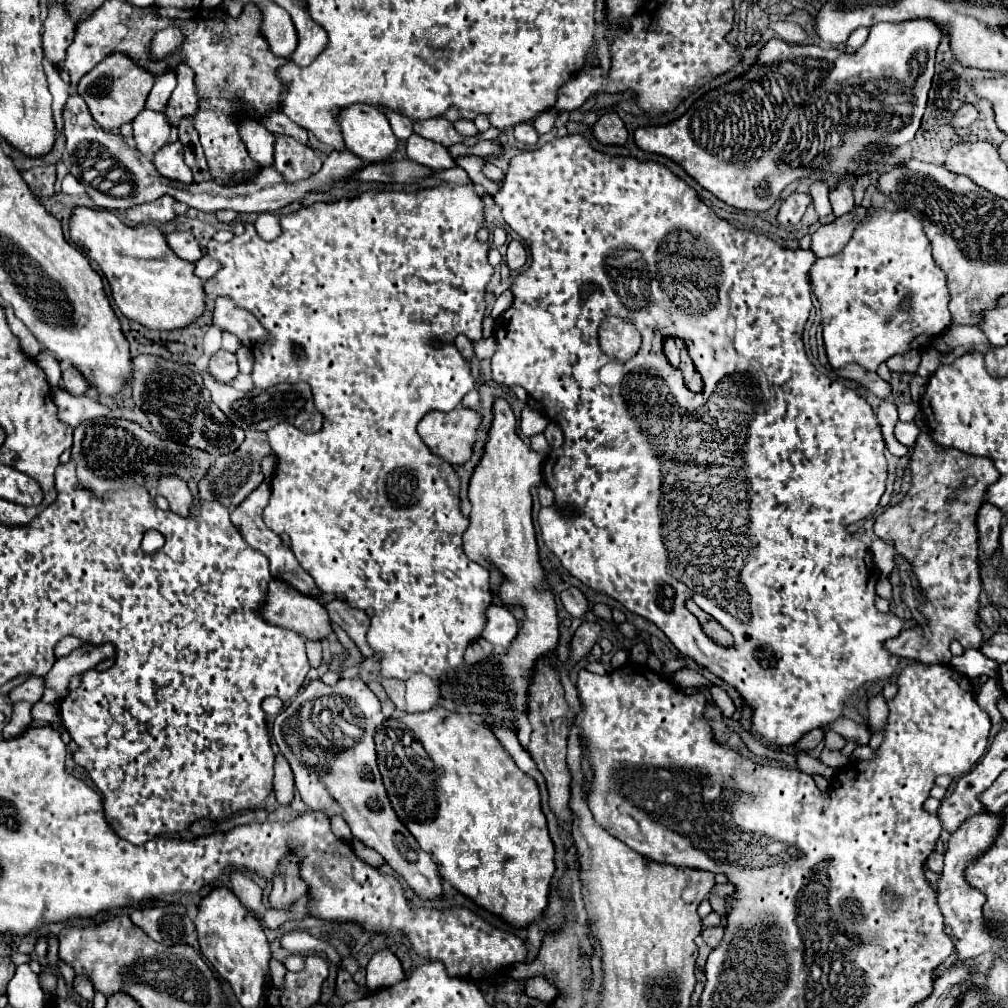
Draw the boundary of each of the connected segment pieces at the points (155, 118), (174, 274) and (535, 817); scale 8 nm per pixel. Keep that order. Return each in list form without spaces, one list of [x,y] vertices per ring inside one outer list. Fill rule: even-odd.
[[[143,109],[139,117],[133,121],[133,139],[137,151],[143,155],[151,155],[159,151],[171,133],[171,125],[167,123],[165,113],[155,113],[149,109]]]
[[[77,207],[73,209],[69,229],[71,241],[101,267],[111,285],[113,301],[127,319],[147,329],[177,331],[205,313],[203,281],[193,273],[195,265],[177,257],[155,225],[129,227],[111,211]]]
[[[439,705],[439,707],[435,707],[427,713],[405,715],[403,719],[387,719],[375,735],[375,745],[377,745],[379,771],[383,775],[383,783],[385,783],[387,795],[391,799],[391,805],[393,805],[395,813],[399,815],[399,819],[403,821],[403,825],[417,839],[419,847],[433,857],[433,861],[437,863],[439,875],[445,881],[449,881],[459,893],[463,893],[465,897],[475,901],[479,907],[483,907],[485,911],[489,911],[493,915],[499,915],[505,923],[509,923],[517,929],[537,923],[543,917],[543,913],[549,905],[549,889],[551,889],[551,879],[553,879],[553,873],[555,873],[555,861],[553,861],[555,847],[553,847],[553,841],[551,841],[549,831],[547,831],[545,815],[541,811],[541,799],[539,799],[537,783],[515,765],[515,761],[509,757],[509,753],[501,747],[501,743],[493,735],[493,731],[481,727],[477,723],[477,719],[469,713],[465,713],[465,715],[463,713],[451,713],[451,711],[447,711]]]

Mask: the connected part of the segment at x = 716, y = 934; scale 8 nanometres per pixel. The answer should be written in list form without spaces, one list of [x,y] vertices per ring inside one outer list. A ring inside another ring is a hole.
[[[705,927],[703,933],[701,933],[701,937],[705,939],[707,945],[717,947],[721,943],[721,939],[723,939],[723,927]]]

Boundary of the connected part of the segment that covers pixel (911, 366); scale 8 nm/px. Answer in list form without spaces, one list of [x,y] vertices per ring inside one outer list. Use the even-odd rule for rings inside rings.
[[[907,351],[903,355],[895,355],[895,357],[887,359],[887,367],[895,373],[915,373],[919,367],[919,353]]]

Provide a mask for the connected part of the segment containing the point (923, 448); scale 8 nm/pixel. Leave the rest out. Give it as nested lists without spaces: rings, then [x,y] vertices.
[[[919,433],[905,469],[911,473],[907,495],[875,519],[873,531],[883,541],[893,541],[897,553],[911,563],[919,581],[923,603],[921,615],[927,619],[925,635],[919,647],[893,639],[893,655],[921,663],[949,663],[949,643],[957,639],[965,649],[981,649],[983,635],[979,629],[979,559],[975,519],[983,495],[999,479],[989,457],[975,457],[957,449],[933,445],[929,433]]]

